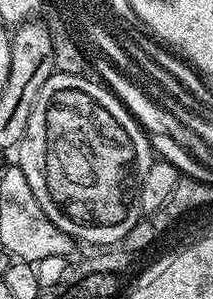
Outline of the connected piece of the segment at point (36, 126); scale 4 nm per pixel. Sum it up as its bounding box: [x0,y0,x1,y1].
[17,71,153,247]

